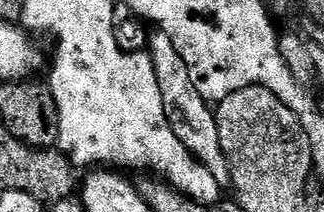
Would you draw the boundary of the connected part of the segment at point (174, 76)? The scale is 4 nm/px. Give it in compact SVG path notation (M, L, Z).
M160 32L152 35L151 57L157 69L157 77L161 80L161 91L165 96L165 105L171 115L173 129L177 131L179 140L214 174L215 180L222 188L228 187L232 183L233 173L225 161L225 153L221 151L217 115L211 109L210 103L206 102L205 97L195 88L191 80L191 72L183 56L179 56L171 36Z

